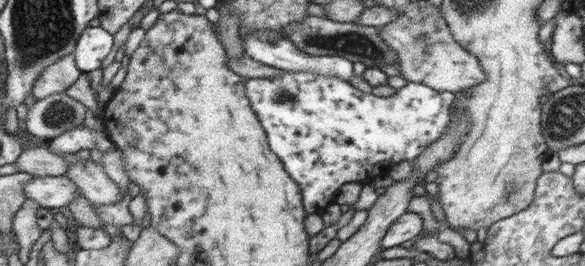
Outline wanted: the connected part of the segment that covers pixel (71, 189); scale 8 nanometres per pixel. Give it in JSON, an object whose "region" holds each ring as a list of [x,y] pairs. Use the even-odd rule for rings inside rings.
{"region":[[[35,177],[25,186],[26,197],[37,200],[42,207],[65,207],[82,195],[82,189],[69,177]]]}

